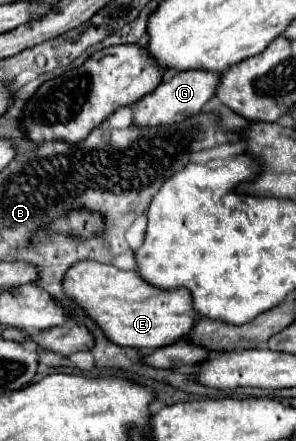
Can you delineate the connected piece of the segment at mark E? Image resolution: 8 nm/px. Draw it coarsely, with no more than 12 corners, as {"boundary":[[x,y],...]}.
{"boundary":[[81,261],[65,293],[123,347],[159,349],[195,327],[187,289]]}

